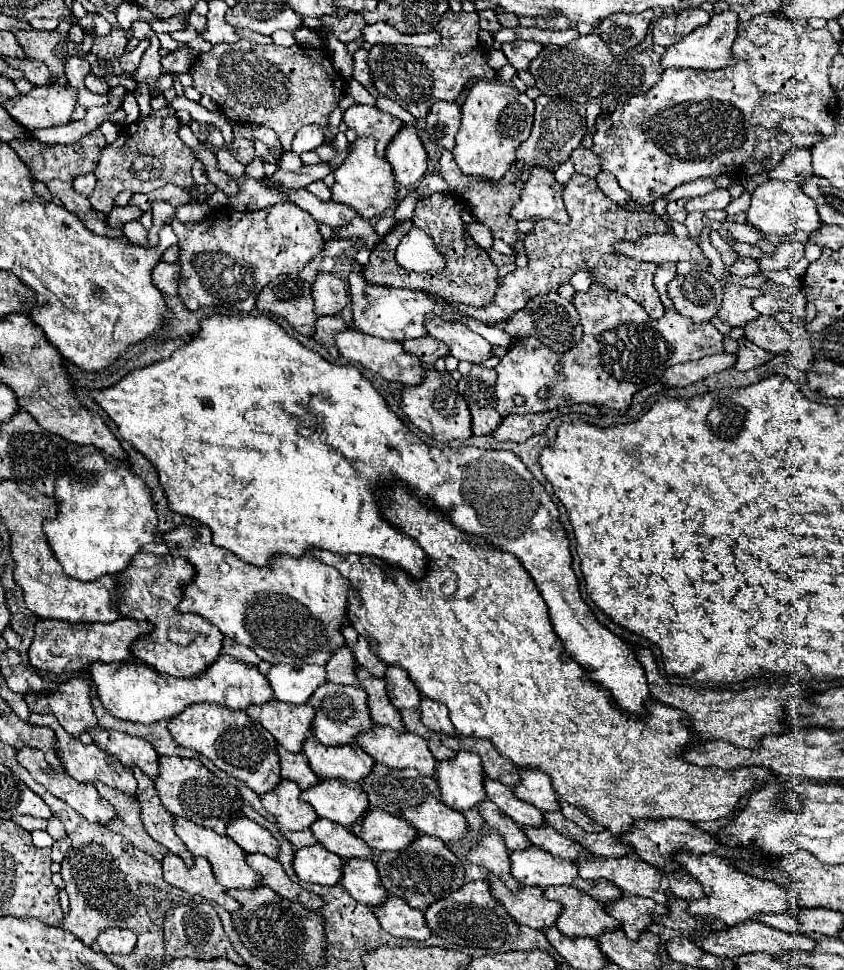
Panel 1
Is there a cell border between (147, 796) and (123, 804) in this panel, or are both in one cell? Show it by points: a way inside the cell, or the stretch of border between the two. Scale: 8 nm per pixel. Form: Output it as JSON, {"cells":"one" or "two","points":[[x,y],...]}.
{"cells":"two","points":[[136,798],[138,798],[139,806],[141,806],[141,820],[144,829],[146,829],[154,841],[162,844],[169,852]]}

